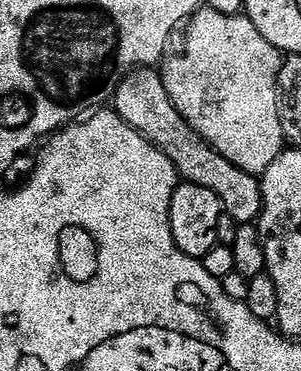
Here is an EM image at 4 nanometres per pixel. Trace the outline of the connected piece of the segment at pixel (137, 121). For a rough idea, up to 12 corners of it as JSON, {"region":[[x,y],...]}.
{"region":[[155,67],[116,84],[111,107],[174,166],[256,224],[257,177],[182,118]]}

